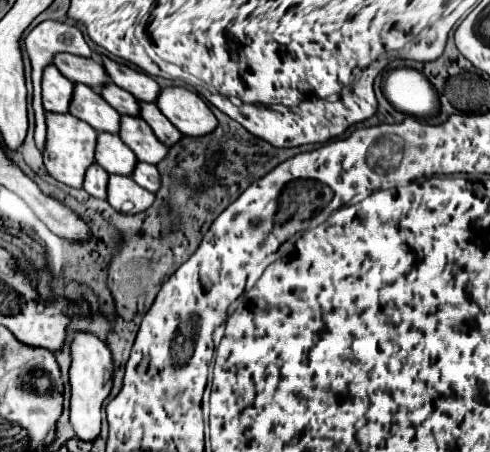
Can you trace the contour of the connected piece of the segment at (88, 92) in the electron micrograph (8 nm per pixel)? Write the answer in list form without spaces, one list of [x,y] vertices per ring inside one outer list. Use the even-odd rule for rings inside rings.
[[[73,84],[73,98],[69,106],[69,114],[75,118],[87,122],[97,132],[119,132],[119,112],[111,108],[101,94],[97,94],[93,88],[85,84]]]

